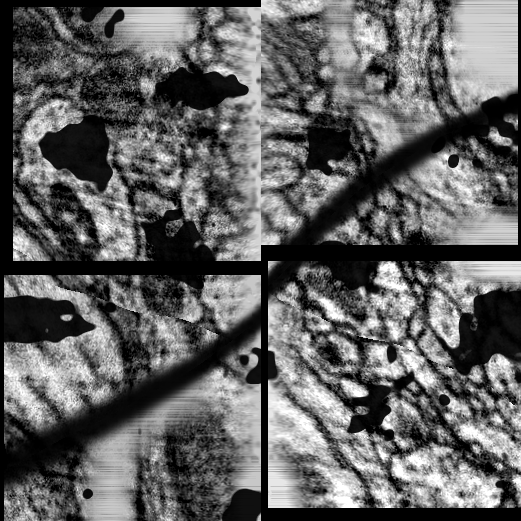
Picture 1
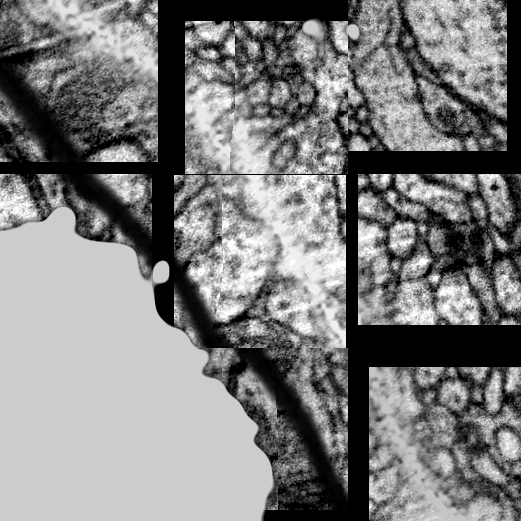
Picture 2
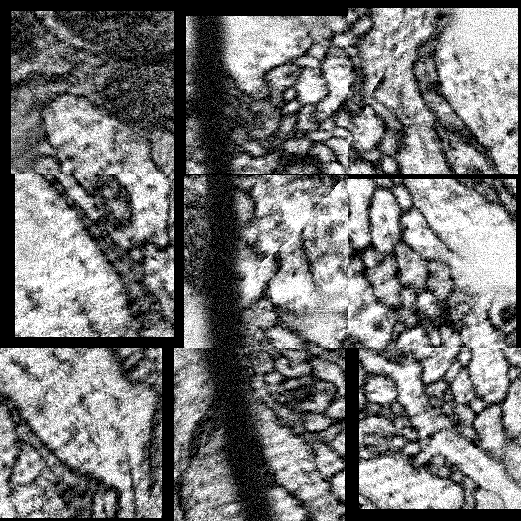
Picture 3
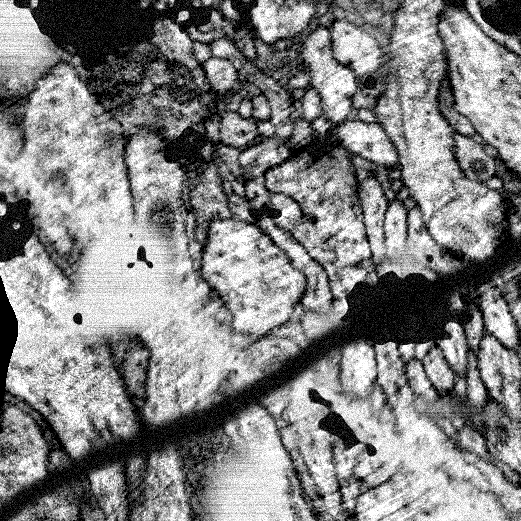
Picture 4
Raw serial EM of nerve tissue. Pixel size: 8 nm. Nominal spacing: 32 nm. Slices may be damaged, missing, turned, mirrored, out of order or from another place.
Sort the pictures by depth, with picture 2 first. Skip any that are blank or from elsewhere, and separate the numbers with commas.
2, 4, 1, 3

